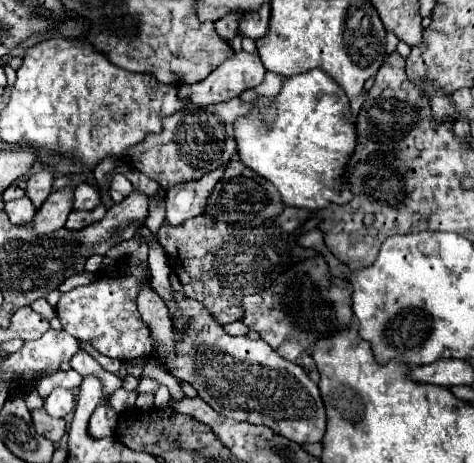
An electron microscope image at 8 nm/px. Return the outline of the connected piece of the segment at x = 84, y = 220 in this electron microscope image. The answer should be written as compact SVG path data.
M100 203L100 205L94 207L92 211L72 211L70 217L68 217L68 221L66 221L66 227L72 229L72 231L82 229L82 227L88 227L90 223L100 221L100 219L104 217L104 213L106 213L104 203Z

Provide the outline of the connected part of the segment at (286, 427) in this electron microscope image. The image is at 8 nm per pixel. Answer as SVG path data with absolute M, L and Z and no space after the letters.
M176 293L176 303L190 323L184 335L176 335L176 361L172 361L174 377L194 385L198 395L224 417L266 425L296 443L322 441L326 431L324 401L318 385L312 383L300 365L282 359L262 339L224 333L198 301Z

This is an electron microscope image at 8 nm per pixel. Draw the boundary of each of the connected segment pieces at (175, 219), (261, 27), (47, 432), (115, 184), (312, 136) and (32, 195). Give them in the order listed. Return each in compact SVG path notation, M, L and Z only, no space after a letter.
M224 167L212 171L210 175L204 175L202 179L186 185L176 185L166 191L166 223L180 225L190 217L196 217L202 213L206 205L206 197L214 189L214 183L222 177Z
M264 5L260 11L256 11L256 15L248 13L240 17L240 33L244 37L250 37L254 41L264 39L268 33L268 21L270 19L270 5Z
M44 409L32 411L32 423L36 427L36 433L50 439L50 441L60 441L62 435L66 433L66 421L64 419L54 419L50 417Z
M114 175L112 177L112 183L110 183L110 195L116 203L120 203L130 191L132 191L132 183L124 177L124 175Z
M320 69L284 77L282 89L274 97L258 95L252 111L234 121L234 137L240 161L278 187L282 205L298 209L322 209L328 203L342 205L352 199L352 193L344 189L338 179L342 177L342 169L354 151L356 127L350 119L350 103L346 93Z
M40 171L40 173L34 173L28 177L28 187L26 187L26 195L28 199L34 203L34 207L38 209L46 197L50 195L52 191L52 181L54 181L54 175L48 173L48 171Z

